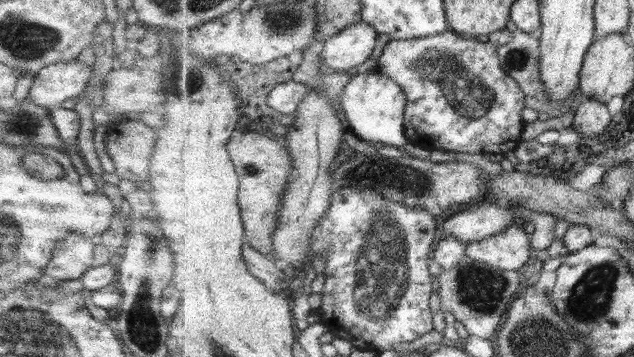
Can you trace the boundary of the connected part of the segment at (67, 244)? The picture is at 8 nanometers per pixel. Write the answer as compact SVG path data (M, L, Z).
M67 234L63 240L55 242L53 254L43 268L43 277L55 281L72 281L78 279L93 264L94 245L88 238L77 234Z

